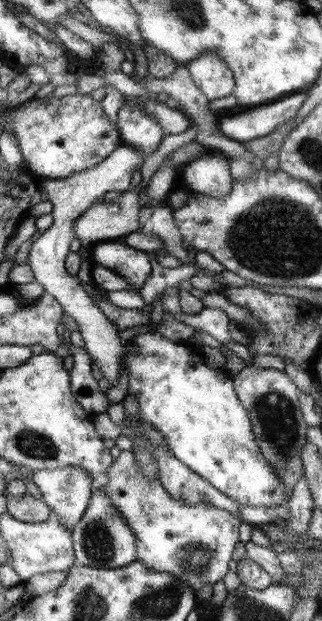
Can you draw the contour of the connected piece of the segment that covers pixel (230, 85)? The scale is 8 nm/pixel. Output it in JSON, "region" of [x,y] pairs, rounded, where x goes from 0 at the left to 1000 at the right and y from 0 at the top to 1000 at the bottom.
{"region":[[[630,85],[578,105],[612,142],[652,163],[714,156],[736,142],[727,114],[674,85]]]}

